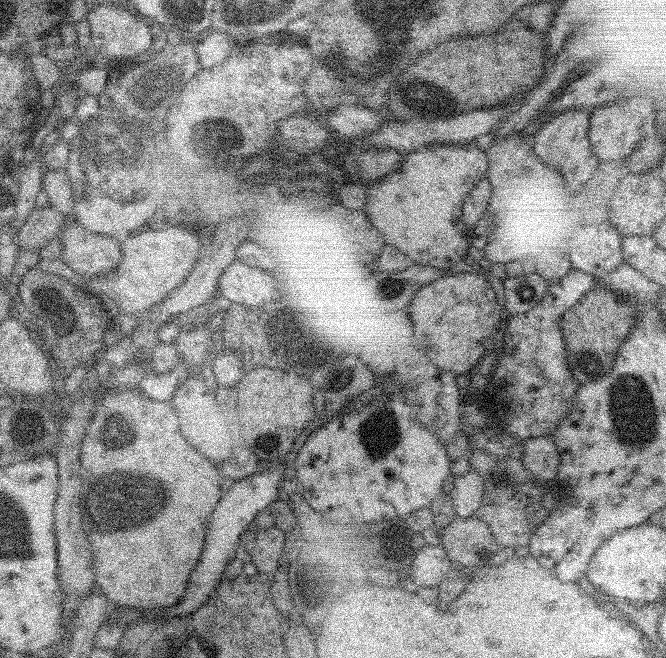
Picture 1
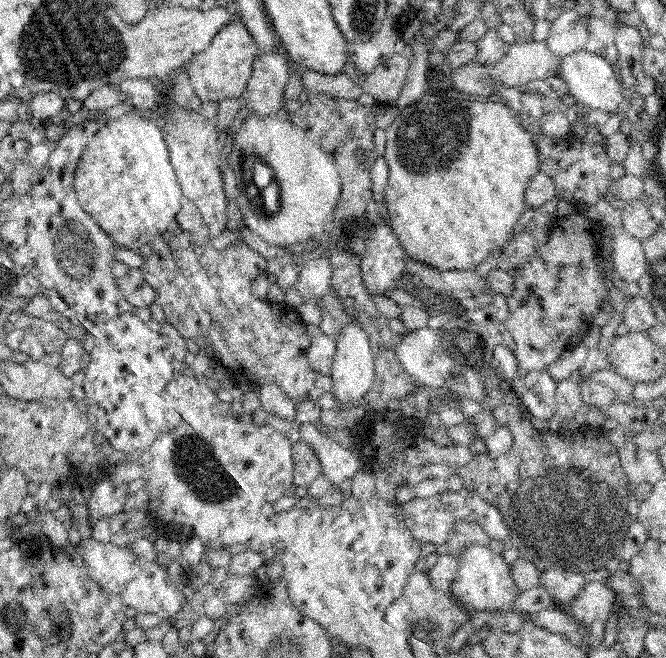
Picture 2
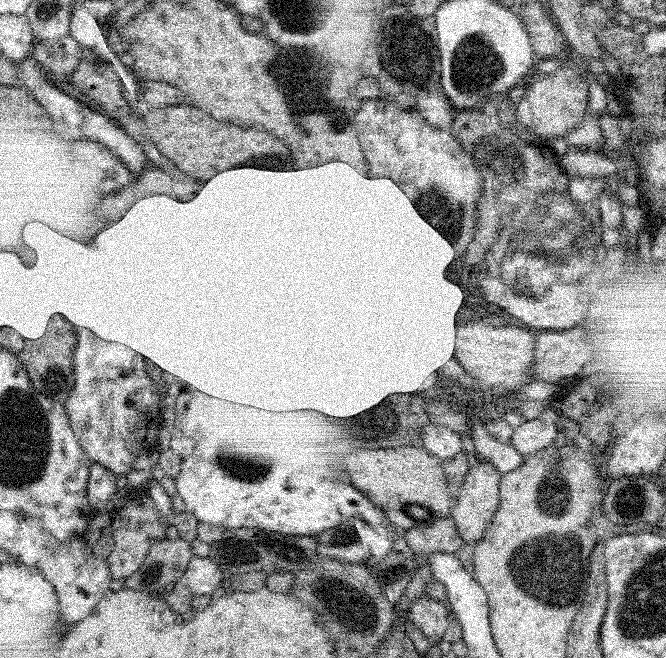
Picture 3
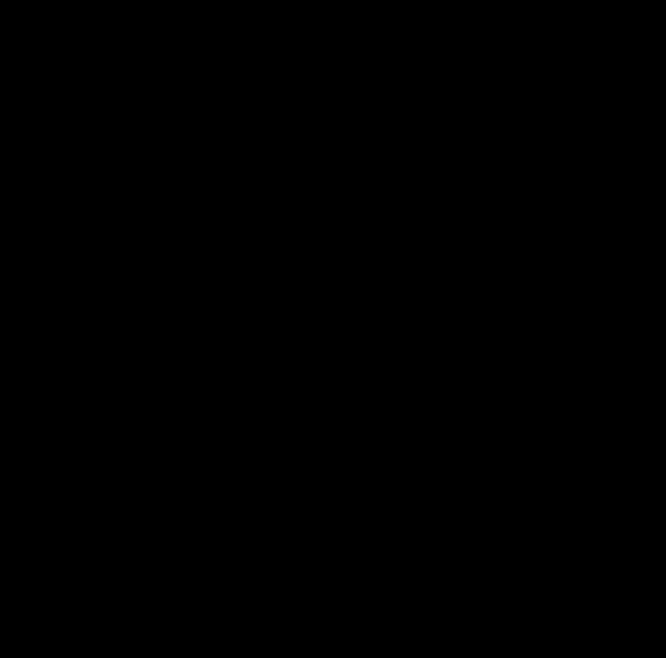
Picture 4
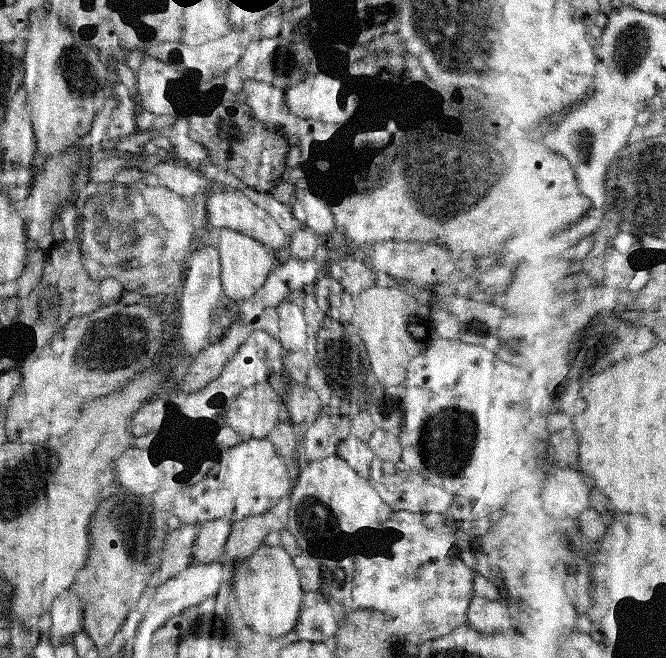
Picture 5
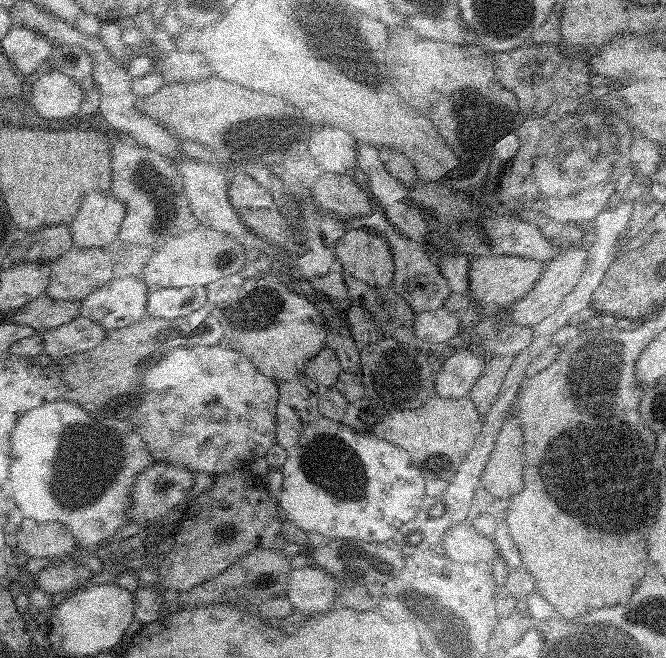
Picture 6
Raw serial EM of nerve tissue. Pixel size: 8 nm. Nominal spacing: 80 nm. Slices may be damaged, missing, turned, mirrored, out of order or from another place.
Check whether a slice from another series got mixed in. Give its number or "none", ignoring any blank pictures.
2

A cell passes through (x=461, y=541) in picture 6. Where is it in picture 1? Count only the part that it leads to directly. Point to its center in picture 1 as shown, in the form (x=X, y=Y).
(x=270, y=543)

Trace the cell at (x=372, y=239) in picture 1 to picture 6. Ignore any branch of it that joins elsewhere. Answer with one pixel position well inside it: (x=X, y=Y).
(x=362, y=256)

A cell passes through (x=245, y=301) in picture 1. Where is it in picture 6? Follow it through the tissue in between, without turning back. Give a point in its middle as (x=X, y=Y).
(x=436, y=326)

